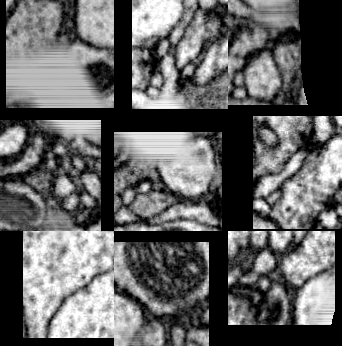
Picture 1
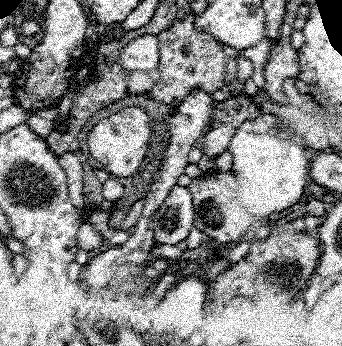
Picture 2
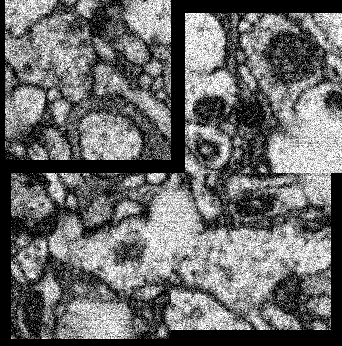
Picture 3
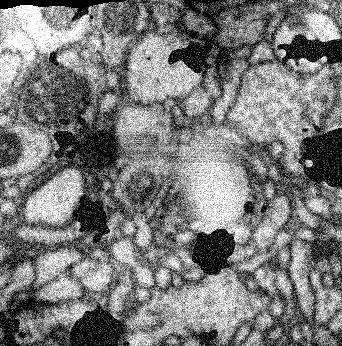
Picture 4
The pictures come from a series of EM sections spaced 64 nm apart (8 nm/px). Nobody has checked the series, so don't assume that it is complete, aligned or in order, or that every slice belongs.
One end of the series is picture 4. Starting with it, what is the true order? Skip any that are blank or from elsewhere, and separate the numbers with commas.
4, 3, 2, 1

